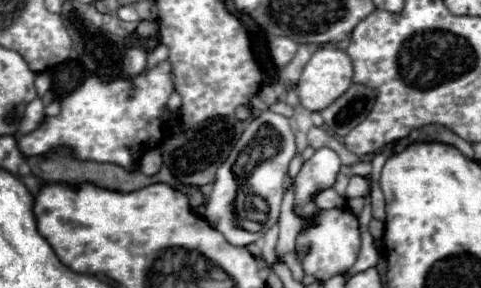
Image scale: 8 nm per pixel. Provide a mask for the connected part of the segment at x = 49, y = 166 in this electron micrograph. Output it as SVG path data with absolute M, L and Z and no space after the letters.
M57 149L57 151L51 151L51 153L47 153L47 155L31 157L31 159L27 159L27 163L29 163L29 167L31 167L31 171L33 171L35 175L39 175L39 177L49 177L49 181L57 181L57 183L69 183L69 185L71 185L71 183L81 183L81 181L83 181L83 183L93 183L93 185L105 187L105 189L123 191L123 193L125 193L125 191L141 189L141 187L151 185L151 183L169 183L173 189L185 191L193 207L199 207L199 205L205 203L205 197L203 197L203 193L199 191L199 187L181 185L181 183L167 171L165 165L159 169L157 175L147 177L147 175L143 175L139 169L129 171L129 169L119 167L119 165L113 165L113 163L95 163L95 161L81 161L81 159L75 159L75 157L71 155L71 151L67 151L67 149Z

